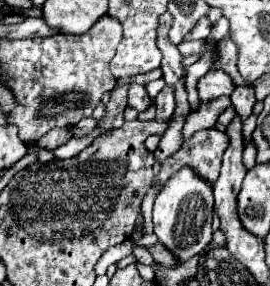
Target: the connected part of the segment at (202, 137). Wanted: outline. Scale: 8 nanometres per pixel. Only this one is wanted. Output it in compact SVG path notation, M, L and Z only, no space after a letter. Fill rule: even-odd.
M201 129L191 139L183 141L181 149L167 157L161 163L161 171L153 179L153 185L163 187L169 177L173 177L179 169L191 167L203 181L213 185L219 177L221 157L229 145L229 137L219 129Z

